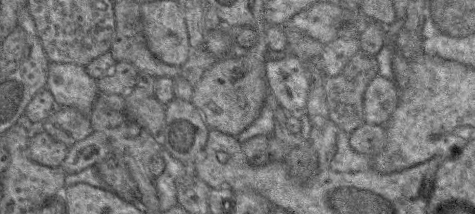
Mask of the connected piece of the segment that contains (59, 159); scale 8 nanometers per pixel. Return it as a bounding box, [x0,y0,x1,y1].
[29,130,70,167]

